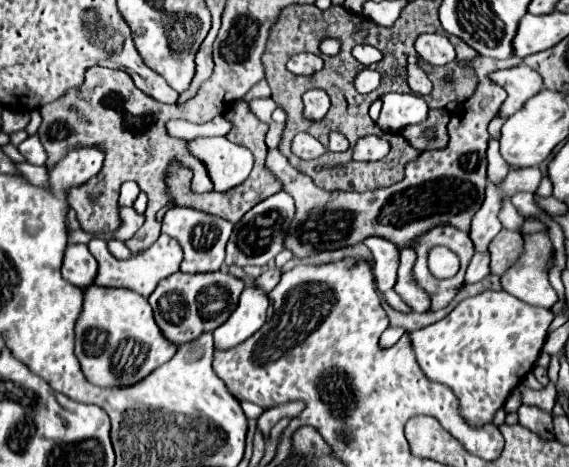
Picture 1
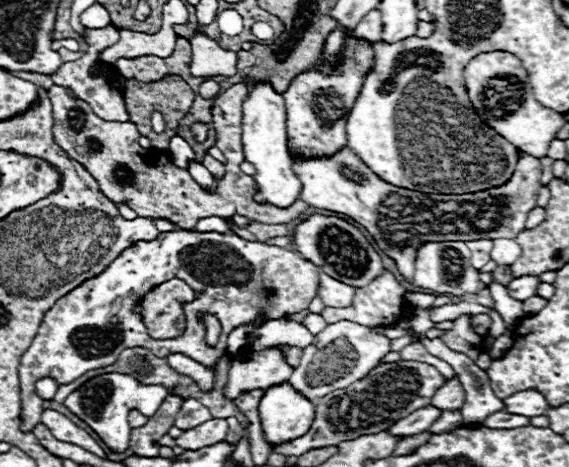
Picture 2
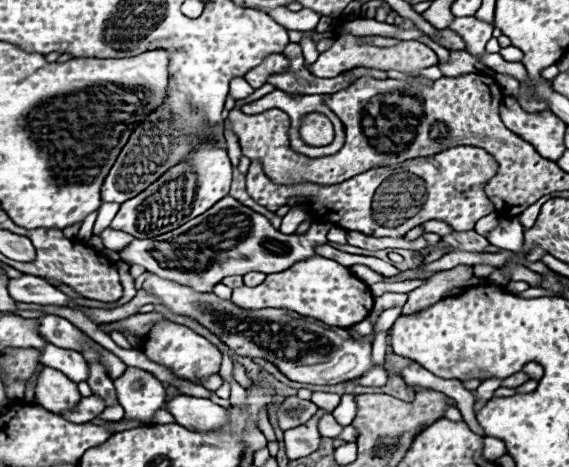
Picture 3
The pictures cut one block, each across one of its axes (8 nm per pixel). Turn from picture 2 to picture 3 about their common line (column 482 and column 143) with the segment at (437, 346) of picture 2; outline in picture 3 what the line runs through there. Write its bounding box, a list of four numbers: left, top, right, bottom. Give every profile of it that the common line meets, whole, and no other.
[114,366,166,420]

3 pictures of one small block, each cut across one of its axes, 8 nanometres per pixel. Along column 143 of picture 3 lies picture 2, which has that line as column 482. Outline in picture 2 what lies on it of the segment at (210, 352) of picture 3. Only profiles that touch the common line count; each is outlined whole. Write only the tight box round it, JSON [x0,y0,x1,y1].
[441,316,484,361]

